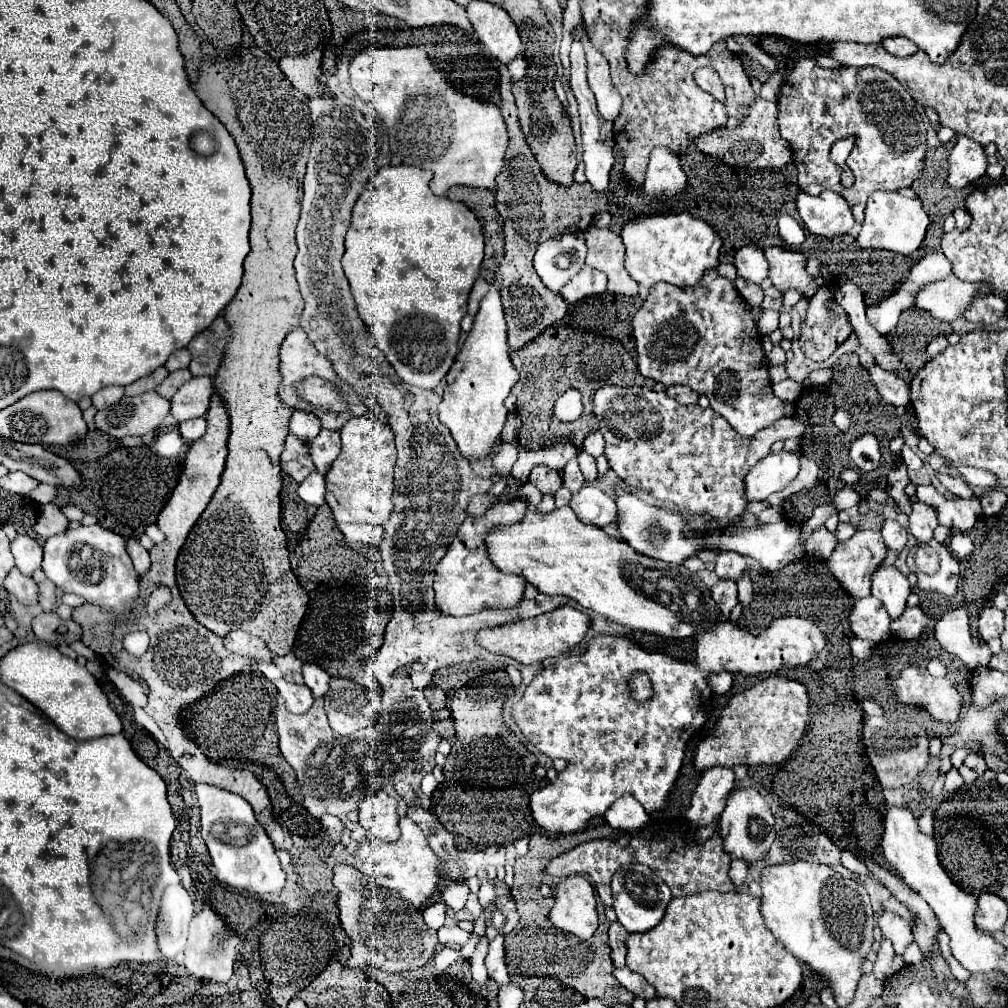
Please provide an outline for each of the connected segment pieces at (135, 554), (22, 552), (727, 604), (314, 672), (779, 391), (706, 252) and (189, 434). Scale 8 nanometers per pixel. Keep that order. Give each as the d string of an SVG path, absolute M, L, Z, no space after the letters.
M128 539L128 553L134 561L134 567L138 571L138 575L144 575L150 569L150 555L148 551L136 541L136 539Z
M16 535L12 541L12 555L16 559L16 567L24 575L32 575L42 563L42 547L28 535Z
M720 579L712 589L712 599L718 603L718 609L722 611L722 619L718 619L718 623L722 621L728 621L730 617L730 611L736 607L738 603L738 597L736 597L736 583L734 581L726 581L726 579Z
M304 663L304 683L312 689L314 699L322 699L330 689L330 675L316 663Z
M784 379L780 383L774 383L772 391L776 397L780 397L784 401L798 401L802 395L802 387L794 379Z
M690 213L638 215L624 223L620 235L626 245L624 267L630 277L634 277L644 287L652 287L660 281L672 283L676 287L696 285L708 269L718 265L722 247L722 239L714 233L714 229Z
M192 419L188 423L182 423L180 433L188 443L192 443L192 441L200 439L206 433L206 421L204 419Z

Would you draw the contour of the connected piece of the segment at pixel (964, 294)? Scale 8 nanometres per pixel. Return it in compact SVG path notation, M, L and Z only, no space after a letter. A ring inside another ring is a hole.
M948 275L942 281L934 281L916 293L916 307L930 313L940 321L952 321L964 315L974 293L990 293L986 283L966 283L956 275Z

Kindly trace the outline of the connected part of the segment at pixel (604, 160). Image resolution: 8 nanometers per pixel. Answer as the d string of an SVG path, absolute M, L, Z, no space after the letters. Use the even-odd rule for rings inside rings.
M574 41L572 43L572 49L570 49L570 65L572 65L572 71L570 71L570 87L574 91L574 97L578 101L578 109L580 109L580 125L582 125L582 145L584 145L584 165L586 165L586 179L590 181L590 185L594 187L594 191L598 193L604 193L606 187L608 187L608 173L612 169L612 163L614 163L614 155L612 155L612 149L606 143L608 137L612 137L612 123L602 119L598 115L598 109L596 109L596 99L594 99L594 93L590 91L590 85L586 81L586 59L584 59L584 47L580 47L582 43L580 41Z

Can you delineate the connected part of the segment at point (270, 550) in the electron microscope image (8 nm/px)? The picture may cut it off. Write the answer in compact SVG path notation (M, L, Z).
M234 47L234 51L222 55L222 59L208 59L206 51L202 51L200 75L192 87L202 103L222 119L238 143L246 177L252 187L252 227L242 285L238 287L234 301L224 309L224 319L230 325L232 339L224 349L224 359L214 381L222 399L226 399L230 413L230 453L222 473L222 483L180 549L176 559L176 583L194 619L216 635L222 637L232 629L244 629L260 637L274 655L286 655L292 649L300 621L304 619L308 595L290 569L286 535L280 527L280 455L290 433L288 423L292 409L282 405L278 399L278 349L282 339L298 325L304 311L304 299L298 291L292 261L296 257L294 229L300 217L302 179L310 153L312 121L308 97L294 89L278 63L258 47Z

